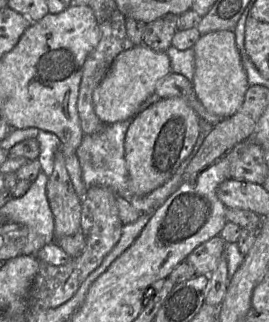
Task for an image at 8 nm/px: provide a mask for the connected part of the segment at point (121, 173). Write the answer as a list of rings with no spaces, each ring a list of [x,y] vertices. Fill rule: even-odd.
[[[133,118],[106,125],[95,134],[84,134],[76,149],[76,156],[82,170],[82,179],[85,185],[104,186],[116,193],[117,196],[130,199],[128,171],[124,157],[125,136]]]

